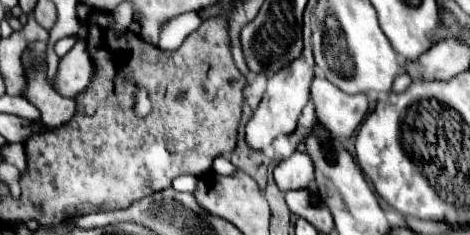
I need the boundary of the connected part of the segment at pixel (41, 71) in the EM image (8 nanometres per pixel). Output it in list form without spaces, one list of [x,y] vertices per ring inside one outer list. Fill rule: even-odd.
[[[25,50],[21,56],[21,62],[28,74],[27,98],[33,106],[39,108],[41,122],[49,128],[69,122],[71,116],[75,114],[75,100],[59,96],[49,86],[46,79],[47,58],[35,60],[35,66],[31,66],[31,60],[35,60],[33,54],[29,54],[29,50]]]

